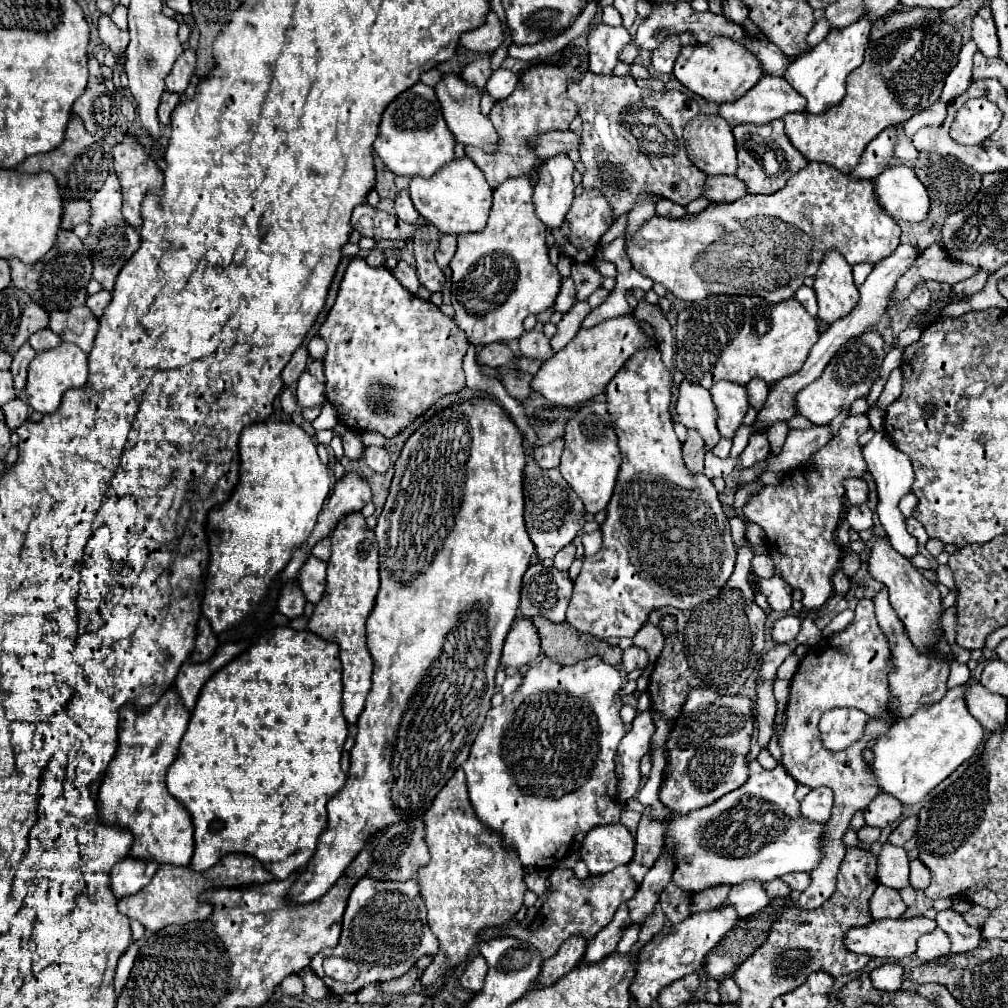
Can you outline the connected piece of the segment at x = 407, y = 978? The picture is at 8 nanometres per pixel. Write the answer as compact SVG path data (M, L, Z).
M413 965L413 967L411 967L407 973L403 973L401 977L391 979L391 981L385 981L385 983L381 985L381 991L387 993L387 995L405 995L405 993L411 991L411 987L413 987L413 983L417 981L417 977L419 977L419 973L417 973L417 967Z

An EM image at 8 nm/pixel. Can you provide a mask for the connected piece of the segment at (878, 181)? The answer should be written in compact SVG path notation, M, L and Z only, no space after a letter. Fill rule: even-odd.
M905 165L887 167L873 179L873 191L879 205L893 219L919 223L929 213L929 195L913 169Z

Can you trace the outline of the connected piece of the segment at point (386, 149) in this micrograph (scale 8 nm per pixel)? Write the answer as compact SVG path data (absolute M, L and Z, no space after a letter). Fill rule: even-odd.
M423 83L413 85L401 93L383 113L379 137L373 143L375 153L395 175L433 177L443 165L453 161L455 139L443 119L435 89Z

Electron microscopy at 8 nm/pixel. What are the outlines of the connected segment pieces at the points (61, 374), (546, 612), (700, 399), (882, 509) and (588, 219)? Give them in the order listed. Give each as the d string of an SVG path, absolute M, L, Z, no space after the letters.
M61 343L55 349L49 351L41 351L33 357L33 361L29 363L29 371L27 371L27 403L39 411L39 413L53 413L57 411L61 397L67 389L71 387L81 387L85 385L89 375L87 369L87 355L77 347L77 345L69 345L69 343Z
M541 563L531 565L523 575L519 613L525 617L541 615L553 623L563 623L571 593L573 583L565 571L543 567Z
M687 379L679 385L679 401L677 401L679 421L701 433L705 439L705 451L711 451L722 438L715 427L713 401L707 389L697 383L689 383Z
M875 433L873 435L873 439L863 447L863 459L865 459L867 471L871 473L871 477L875 481L875 487L877 487L877 515L879 515L879 521L885 527L893 549L899 551L901 555L913 559L917 555L917 539L907 533L905 517L897 507L899 499L911 491L911 483L913 483L911 461L903 453L897 453L897 449L893 449L893 443L885 437L885 433Z
M585 189L579 197L575 197L565 221L561 227L553 229L555 247L559 255L569 257L573 263L589 263L593 259L593 249L599 245L599 237L609 229L609 203L599 189Z

